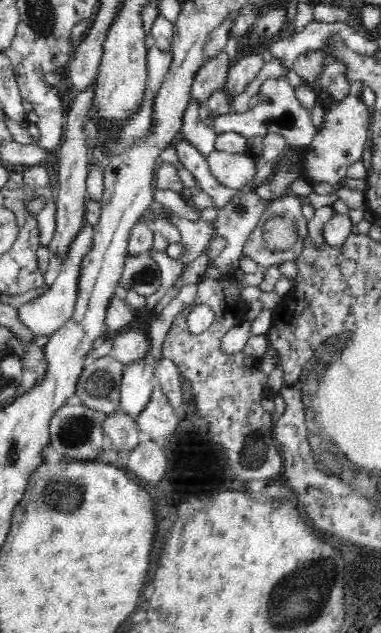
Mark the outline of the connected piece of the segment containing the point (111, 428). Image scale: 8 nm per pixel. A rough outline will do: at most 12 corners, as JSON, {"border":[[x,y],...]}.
{"border":[[118,409],[102,422],[113,452],[131,453],[143,439],[135,419]]}

